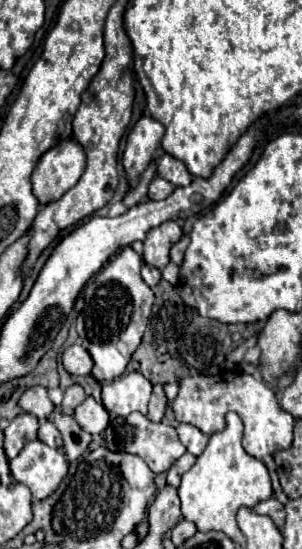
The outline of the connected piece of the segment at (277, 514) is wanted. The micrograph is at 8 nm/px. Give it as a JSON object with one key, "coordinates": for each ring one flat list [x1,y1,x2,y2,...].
{"coordinates":[[277,498,263,500,261,504,255,504,253,510,255,510,257,514,267,514,267,516,271,516,271,518,275,520,275,524,277,524,279,528,283,528,283,524,285,524,285,508,283,508,283,504,281,504]]}

